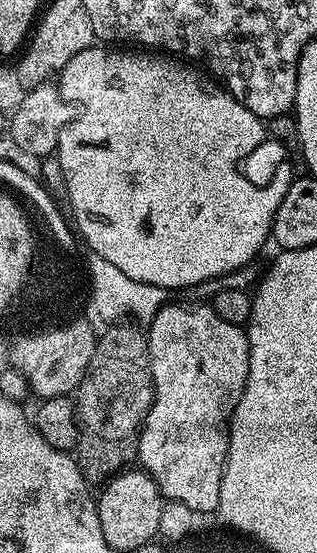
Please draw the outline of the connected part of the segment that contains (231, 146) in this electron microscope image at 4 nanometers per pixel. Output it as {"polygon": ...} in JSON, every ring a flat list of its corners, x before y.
{"polygon":[[105,44,88,46,83,52,71,56,71,60,59,75,59,89,62,99,66,103,78,102,81,105,81,115,77,119,66,121,59,132,59,140,55,151,55,161,61,166,61,175,65,181,63,194,69,197,69,206,73,209,71,222,76,233,89,245,88,249,103,256,108,263,115,264,120,271,131,276,132,280,143,281,147,284,158,285,168,292,174,290,184,291,186,288,200,282,209,284,213,278,221,278,224,274,233,274,241,270,261,249,265,241,270,241,273,232,275,212,279,212,279,204,283,204,283,196,287,196,287,188,294,180,295,171,289,162,281,162,273,170,266,186,256,186,248,182,237,171,237,165,244,158,249,158,261,146,261,141,266,141,267,126,262,119,255,116,235,96,220,85,212,86,204,82,193,70,188,70,180,61,169,56,162,56,157,52,137,52,132,54,129,48,110,48]]}

